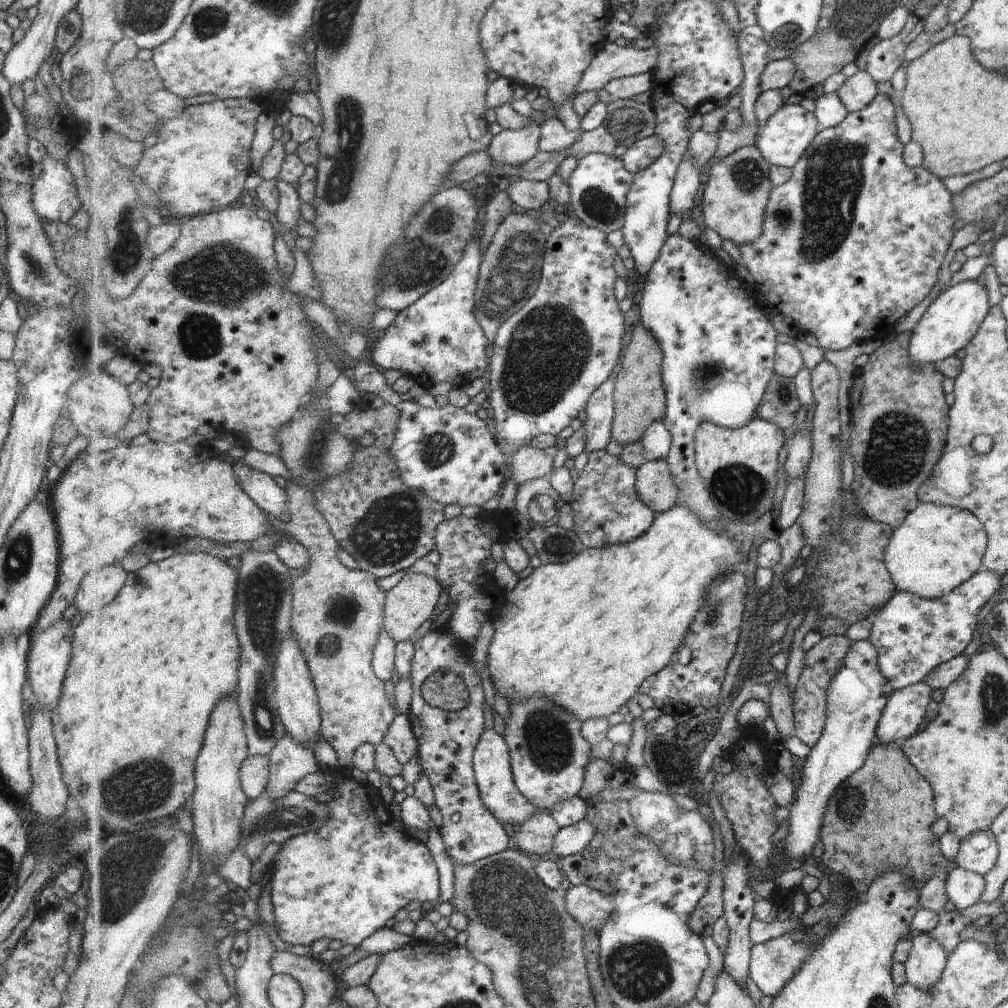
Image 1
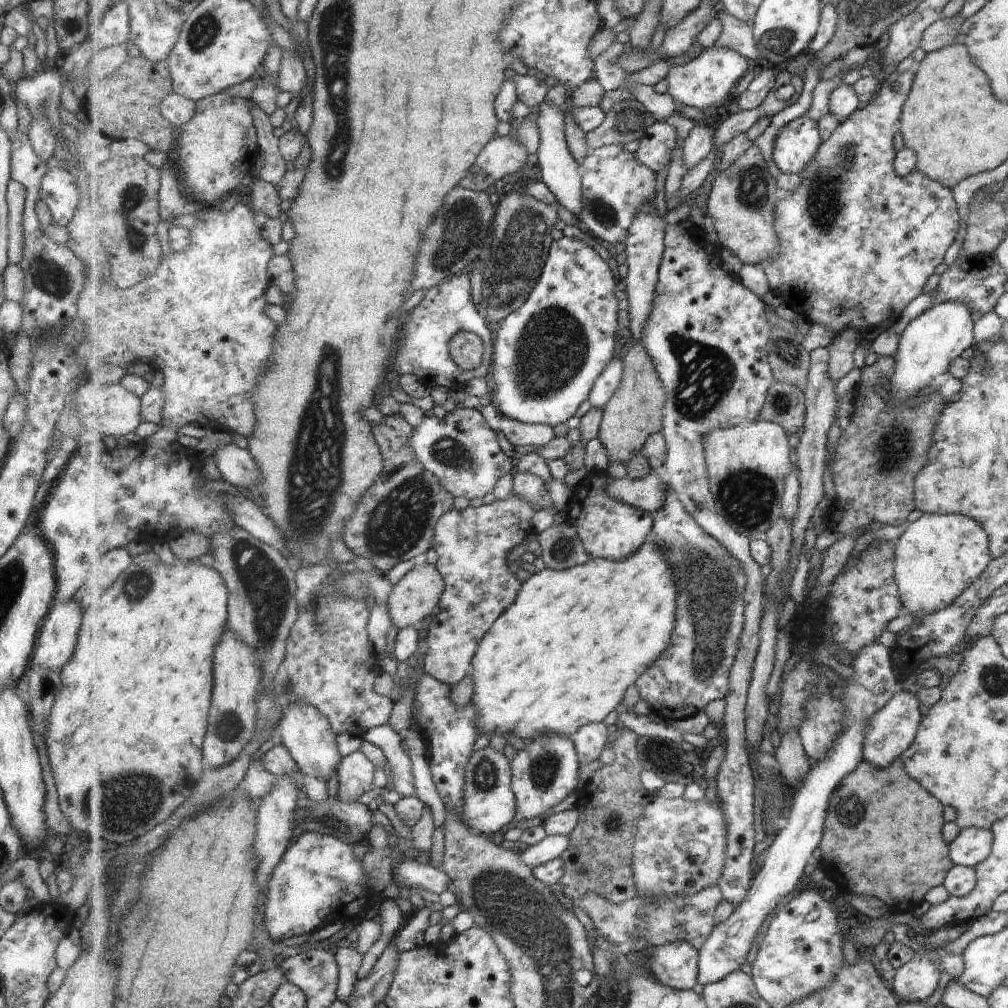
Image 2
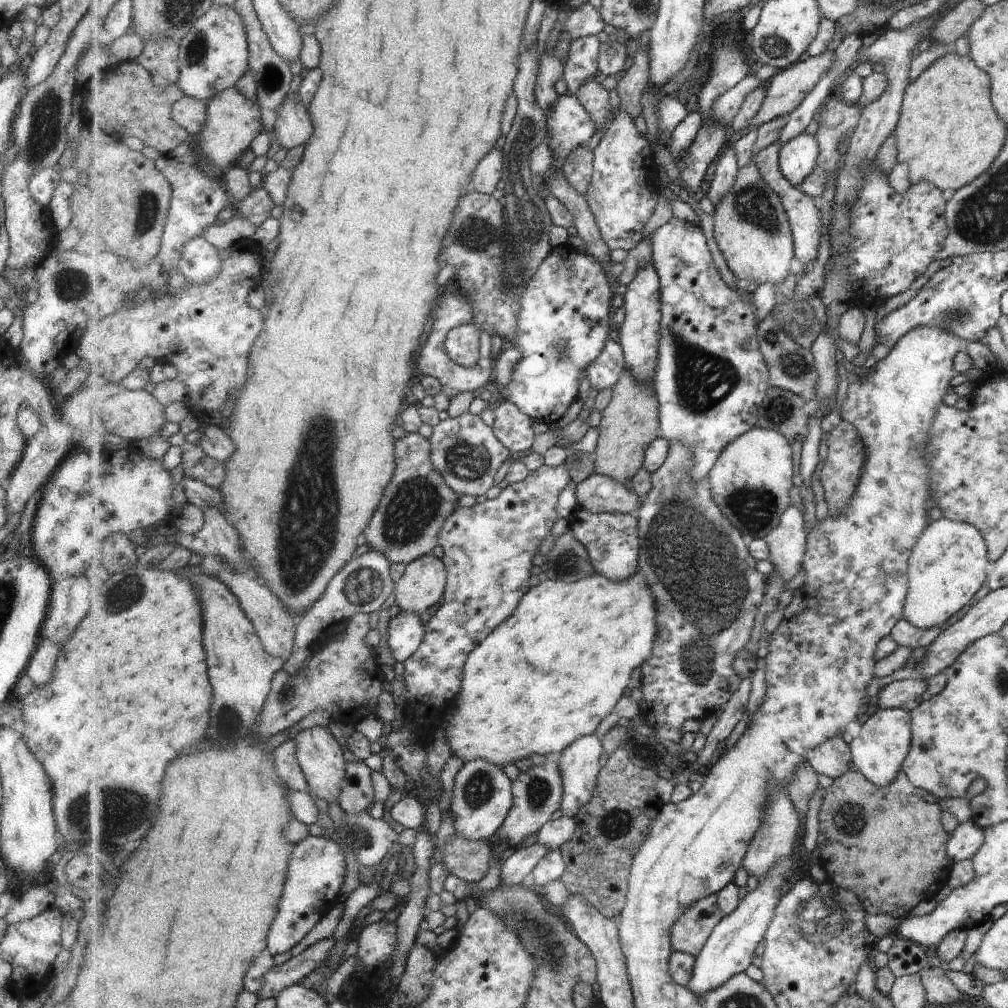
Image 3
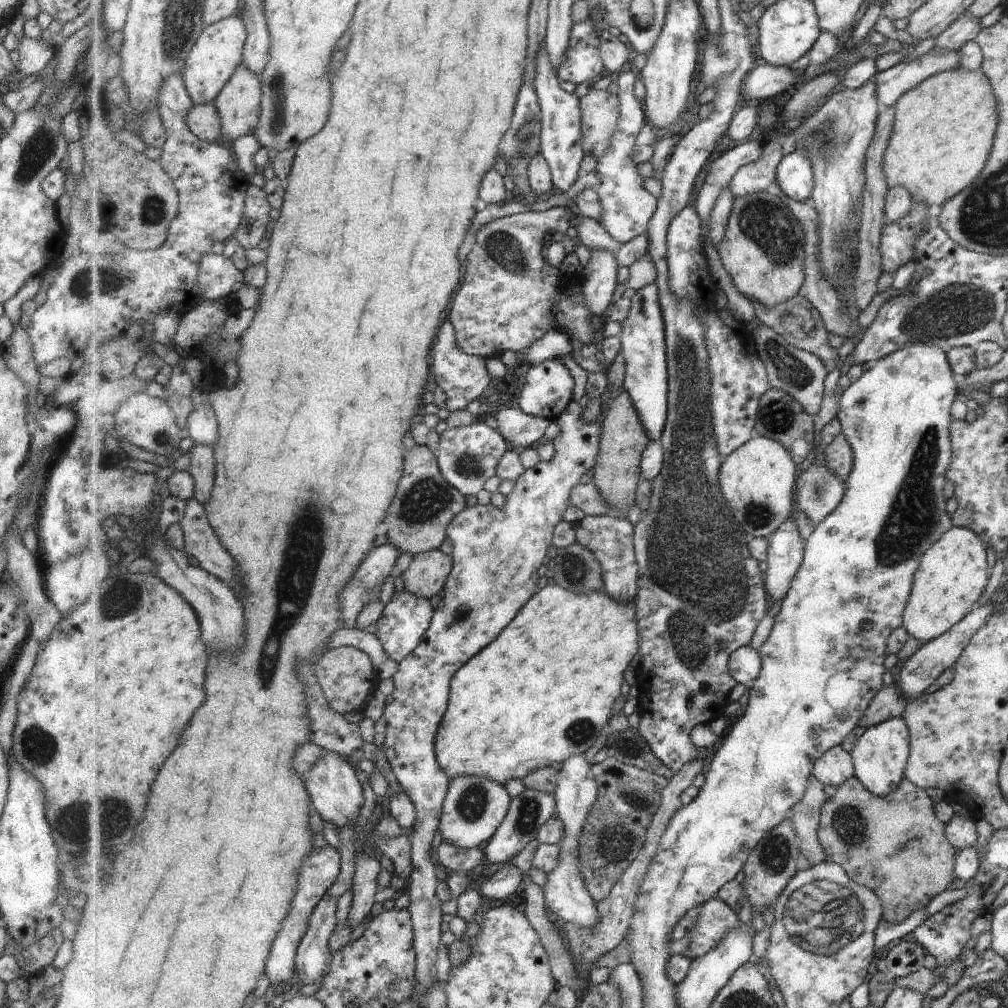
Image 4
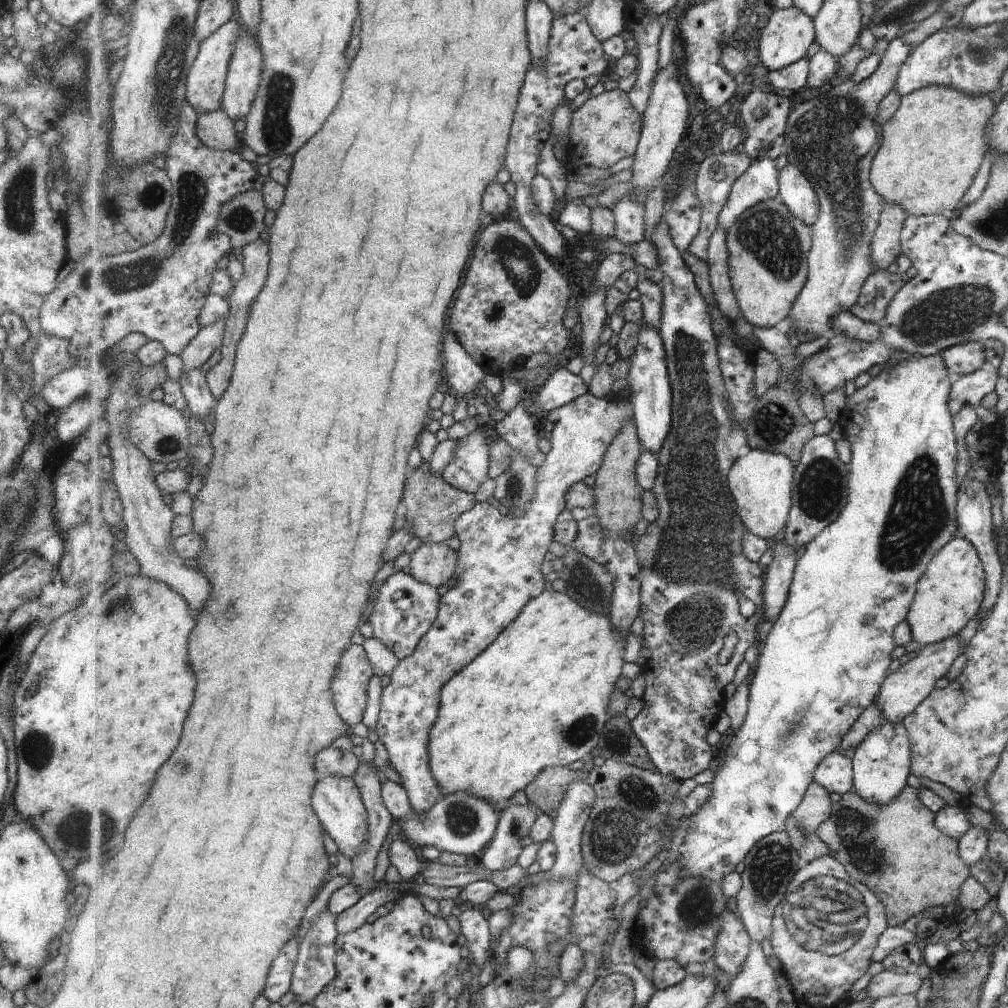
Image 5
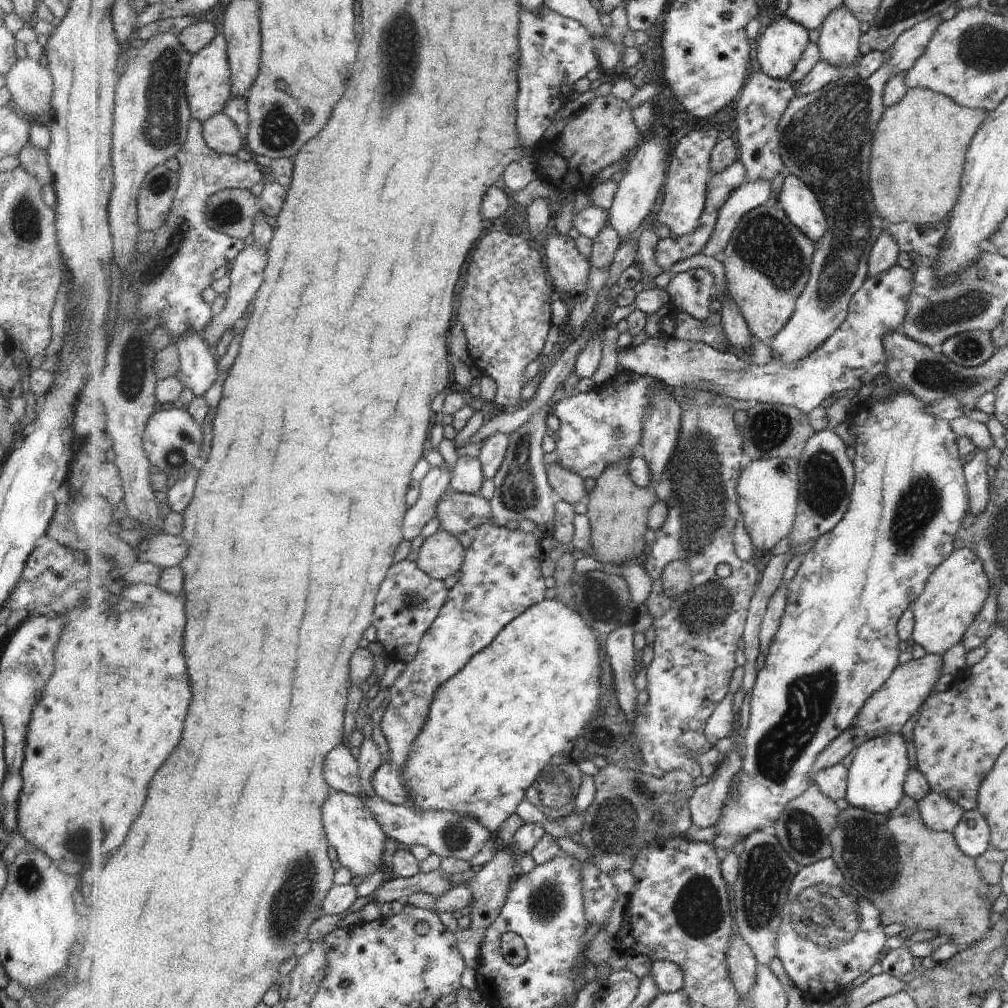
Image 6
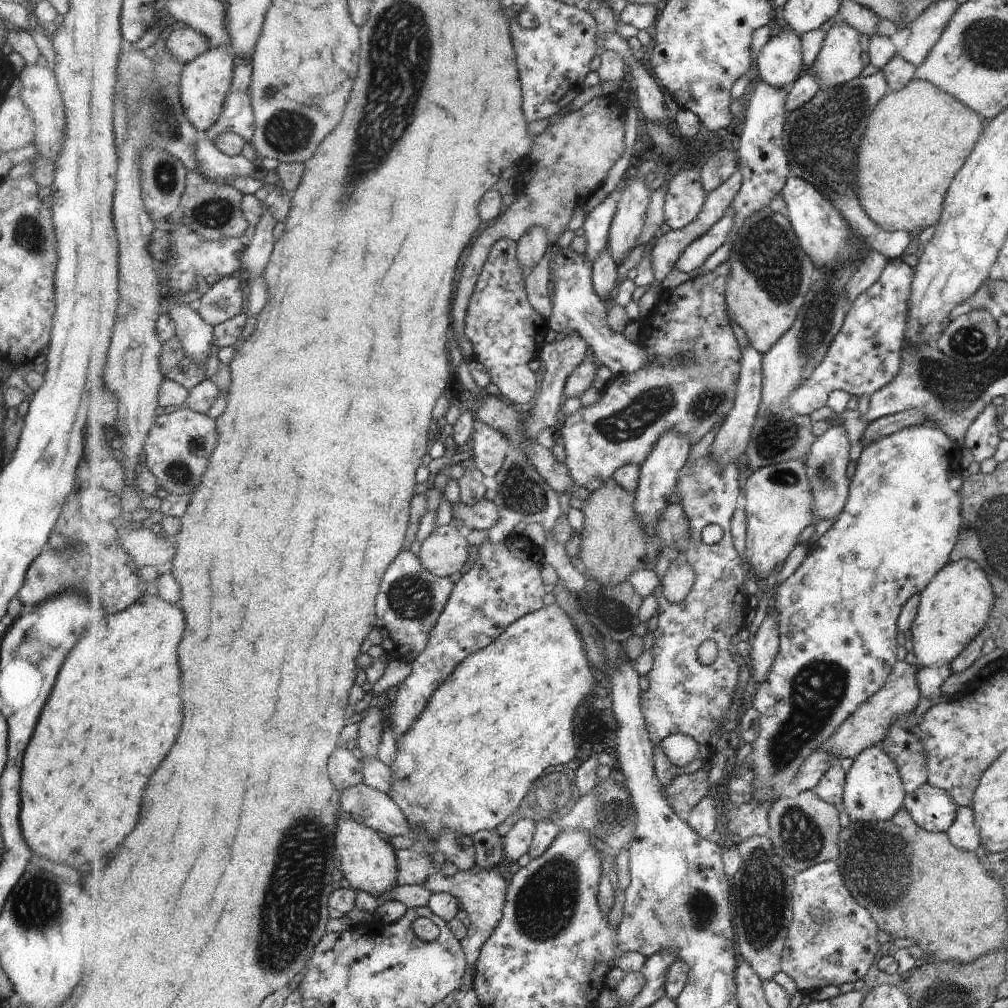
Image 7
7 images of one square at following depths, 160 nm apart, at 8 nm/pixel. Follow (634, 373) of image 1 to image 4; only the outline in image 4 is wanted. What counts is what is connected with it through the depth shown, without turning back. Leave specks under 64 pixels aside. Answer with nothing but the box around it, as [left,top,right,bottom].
[595,391,651,518]

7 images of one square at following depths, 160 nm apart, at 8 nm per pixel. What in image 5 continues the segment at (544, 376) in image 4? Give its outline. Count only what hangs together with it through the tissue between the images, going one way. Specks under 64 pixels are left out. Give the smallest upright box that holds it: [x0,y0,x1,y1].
[529,367,590,415]

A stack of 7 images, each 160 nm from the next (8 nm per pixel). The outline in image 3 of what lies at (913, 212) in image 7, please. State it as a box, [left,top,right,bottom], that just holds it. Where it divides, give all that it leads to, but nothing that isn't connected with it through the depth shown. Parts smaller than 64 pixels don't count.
[892,52,1005,191]

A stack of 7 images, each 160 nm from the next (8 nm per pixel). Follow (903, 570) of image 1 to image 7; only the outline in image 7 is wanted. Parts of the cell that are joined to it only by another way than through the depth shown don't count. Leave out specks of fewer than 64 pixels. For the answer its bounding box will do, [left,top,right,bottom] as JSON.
[908,559,994,667]

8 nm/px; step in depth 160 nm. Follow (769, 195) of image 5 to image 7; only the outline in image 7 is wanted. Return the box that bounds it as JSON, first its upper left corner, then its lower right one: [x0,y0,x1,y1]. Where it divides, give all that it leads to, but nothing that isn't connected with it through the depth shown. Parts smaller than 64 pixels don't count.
[676,210,735,273]

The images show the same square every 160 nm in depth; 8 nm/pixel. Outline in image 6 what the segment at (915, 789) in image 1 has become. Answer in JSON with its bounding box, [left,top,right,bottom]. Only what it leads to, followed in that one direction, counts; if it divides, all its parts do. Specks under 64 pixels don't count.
[832,795,993,946]

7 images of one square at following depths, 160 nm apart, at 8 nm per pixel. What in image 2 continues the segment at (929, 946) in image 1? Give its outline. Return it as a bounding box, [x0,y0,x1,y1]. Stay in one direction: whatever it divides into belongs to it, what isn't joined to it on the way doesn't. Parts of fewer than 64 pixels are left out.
[890,952,940,1002]

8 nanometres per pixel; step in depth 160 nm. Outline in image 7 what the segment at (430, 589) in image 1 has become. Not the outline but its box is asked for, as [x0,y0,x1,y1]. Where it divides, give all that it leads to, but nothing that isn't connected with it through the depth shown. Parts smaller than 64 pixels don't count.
[418,524,469,577]

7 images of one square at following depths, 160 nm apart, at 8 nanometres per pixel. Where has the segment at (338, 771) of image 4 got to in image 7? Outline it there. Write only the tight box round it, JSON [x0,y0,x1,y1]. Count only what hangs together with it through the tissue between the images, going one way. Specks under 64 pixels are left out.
[335,808,400,899]

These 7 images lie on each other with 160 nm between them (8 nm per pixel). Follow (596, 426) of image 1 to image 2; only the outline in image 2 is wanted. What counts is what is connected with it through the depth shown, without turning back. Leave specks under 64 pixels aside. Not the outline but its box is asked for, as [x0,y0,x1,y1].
[590,356,623,412]

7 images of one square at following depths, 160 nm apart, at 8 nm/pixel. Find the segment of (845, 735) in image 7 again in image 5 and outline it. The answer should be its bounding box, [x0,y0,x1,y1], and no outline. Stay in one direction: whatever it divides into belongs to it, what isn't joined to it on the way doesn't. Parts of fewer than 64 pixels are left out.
[876,636,963,723]

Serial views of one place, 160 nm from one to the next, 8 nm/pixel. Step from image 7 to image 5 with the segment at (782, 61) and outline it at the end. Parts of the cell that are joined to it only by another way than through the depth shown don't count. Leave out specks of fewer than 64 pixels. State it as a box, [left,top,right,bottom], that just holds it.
[759,4,816,71]

